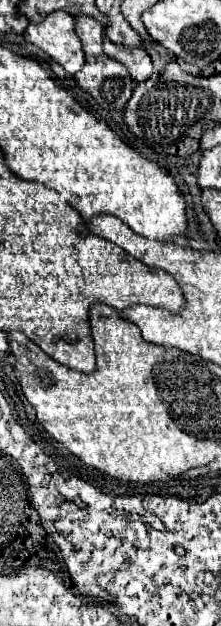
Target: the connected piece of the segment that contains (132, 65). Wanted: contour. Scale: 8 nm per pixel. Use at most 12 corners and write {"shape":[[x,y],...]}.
{"shape":[[104,38],[104,54],[126,66],[134,82],[154,76],[152,60],[140,48],[114,48]]}

